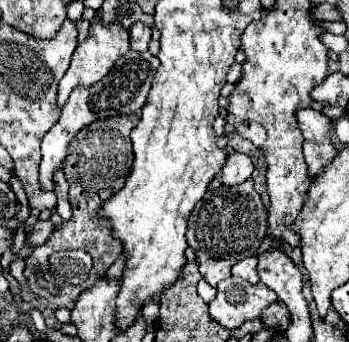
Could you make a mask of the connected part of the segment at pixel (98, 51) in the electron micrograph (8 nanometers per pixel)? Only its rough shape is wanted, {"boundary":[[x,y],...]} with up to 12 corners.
{"boundary":[[94,16],[60,80],[62,108],[76,86],[102,80],[130,50],[128,30]]}

